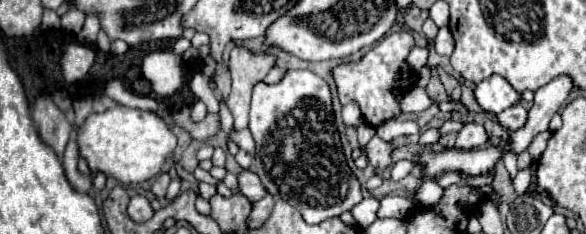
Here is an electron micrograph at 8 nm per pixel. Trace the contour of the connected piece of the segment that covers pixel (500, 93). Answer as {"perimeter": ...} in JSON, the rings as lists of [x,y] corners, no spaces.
{"perimeter":[[[493,74],[475,86],[475,98],[483,110],[499,114],[511,108],[521,96],[513,90],[513,86],[505,78]]]}

